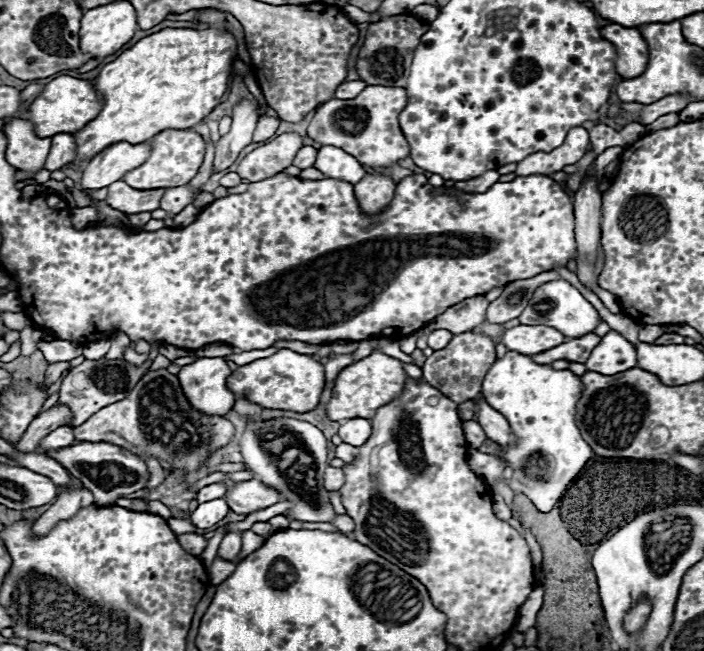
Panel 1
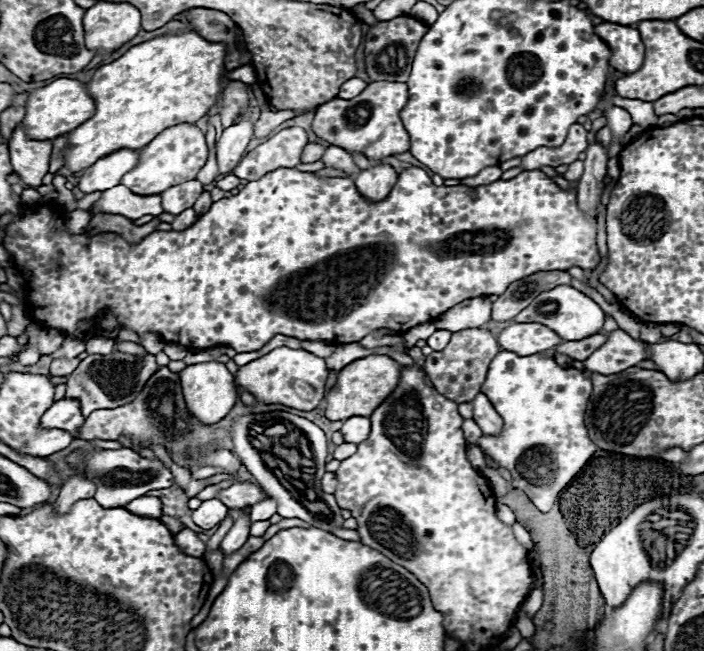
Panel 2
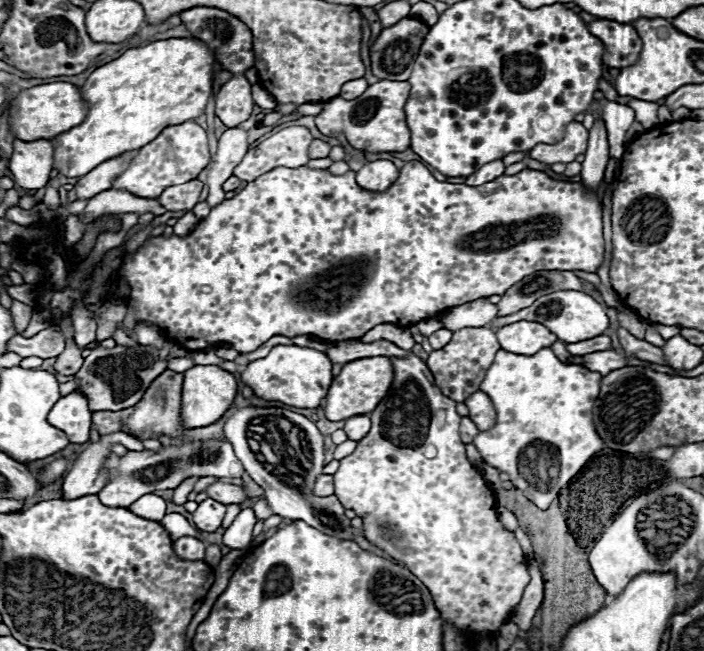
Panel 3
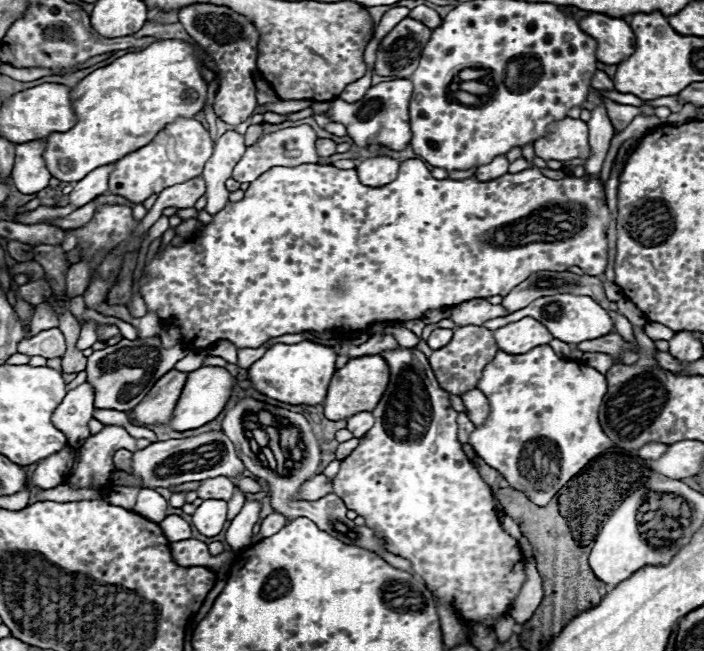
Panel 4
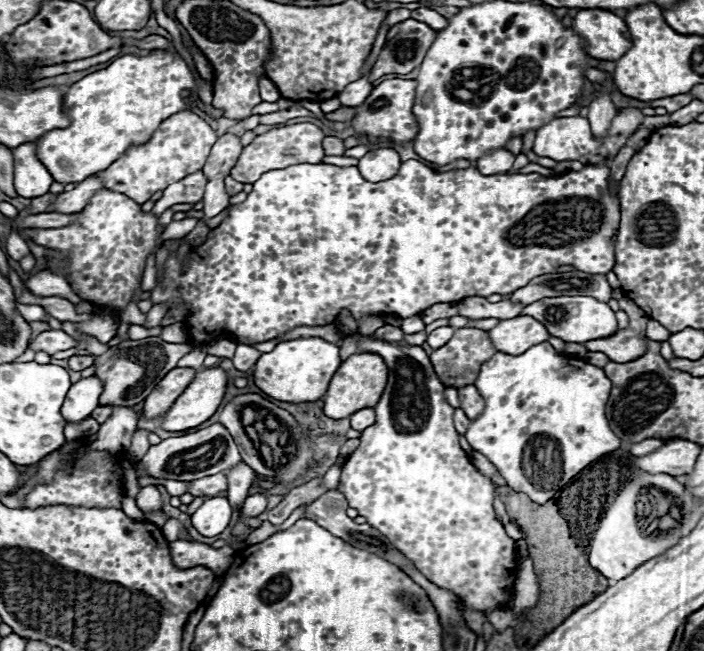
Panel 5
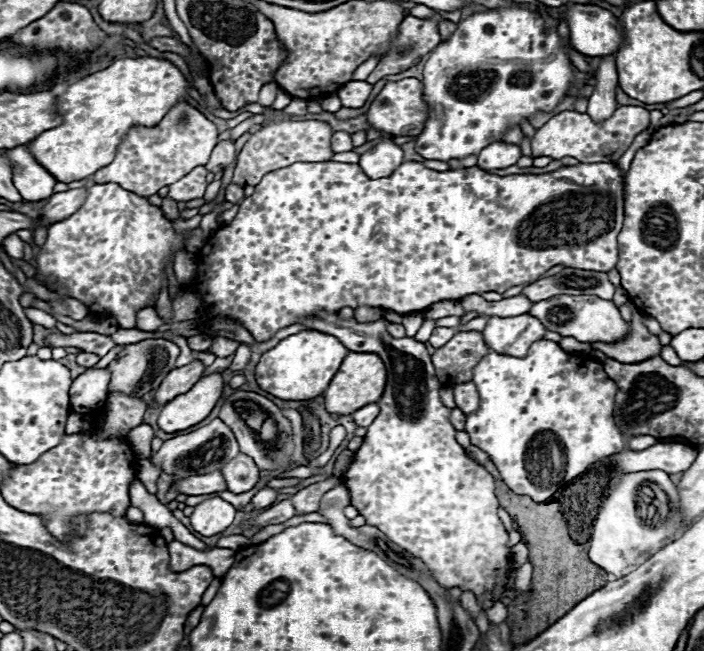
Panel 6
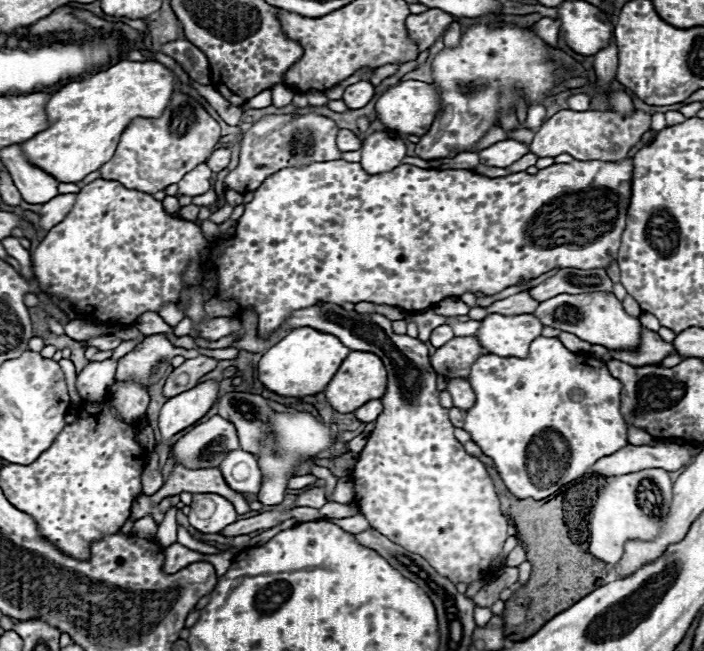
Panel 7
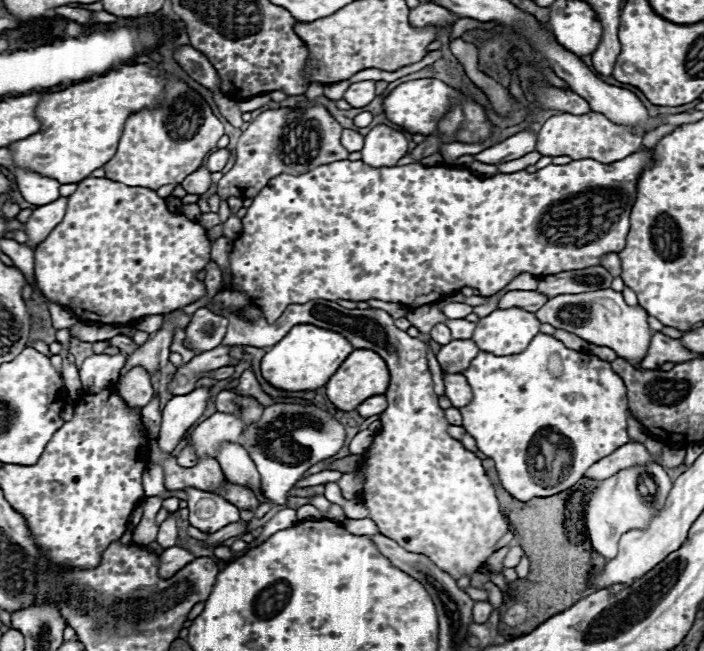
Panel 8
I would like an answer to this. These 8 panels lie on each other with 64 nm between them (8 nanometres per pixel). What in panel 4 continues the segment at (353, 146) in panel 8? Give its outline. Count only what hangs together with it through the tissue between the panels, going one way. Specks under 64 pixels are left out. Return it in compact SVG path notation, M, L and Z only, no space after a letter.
M320 138L320 140L316 142L316 150L318 150L318 154L320 154L322 158L332 156L332 154L336 154L336 142L330 140L330 138Z

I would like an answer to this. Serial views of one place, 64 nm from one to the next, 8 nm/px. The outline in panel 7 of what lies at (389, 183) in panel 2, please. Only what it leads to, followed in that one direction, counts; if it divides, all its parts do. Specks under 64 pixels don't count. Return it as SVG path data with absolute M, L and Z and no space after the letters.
M382 130L366 136L360 164L368 174L380 174L400 166L404 156L406 156L404 140L396 132Z

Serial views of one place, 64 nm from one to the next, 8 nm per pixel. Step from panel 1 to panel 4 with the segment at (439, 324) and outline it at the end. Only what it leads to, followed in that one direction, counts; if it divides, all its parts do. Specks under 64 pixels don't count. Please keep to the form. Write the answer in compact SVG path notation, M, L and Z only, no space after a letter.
M474 298L474 300L466 300L458 306L452 308L452 320L458 322L460 326L480 326L486 320L492 318L500 318L500 316L508 316L510 312L502 306L502 304L490 304L486 298Z

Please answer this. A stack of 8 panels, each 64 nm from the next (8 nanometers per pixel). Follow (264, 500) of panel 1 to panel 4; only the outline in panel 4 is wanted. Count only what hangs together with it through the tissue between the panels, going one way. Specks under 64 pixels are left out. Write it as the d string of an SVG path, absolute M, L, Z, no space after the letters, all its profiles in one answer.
M218 476L218 478L206 478L200 482L200 486L196 488L196 494L206 500L206 498L222 498L222 500L230 500L234 490L234 484L230 482L230 478L226 476Z

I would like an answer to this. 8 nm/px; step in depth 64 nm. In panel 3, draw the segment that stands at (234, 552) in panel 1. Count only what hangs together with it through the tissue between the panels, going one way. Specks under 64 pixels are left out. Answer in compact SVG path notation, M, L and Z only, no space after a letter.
M244 508L236 520L224 532L224 546L230 550L246 550L252 542L252 528L256 524L256 514L252 508Z

